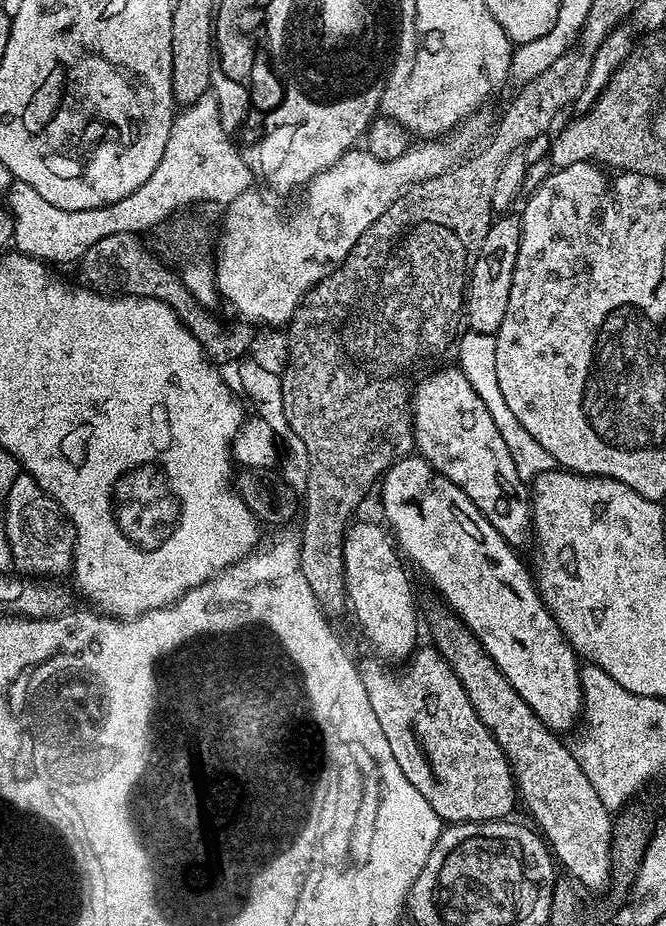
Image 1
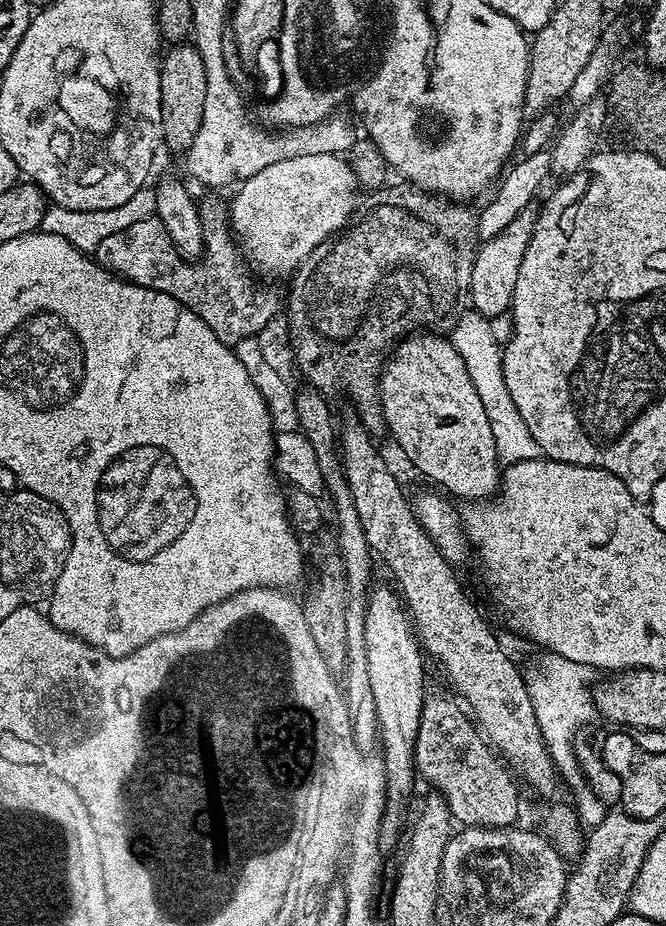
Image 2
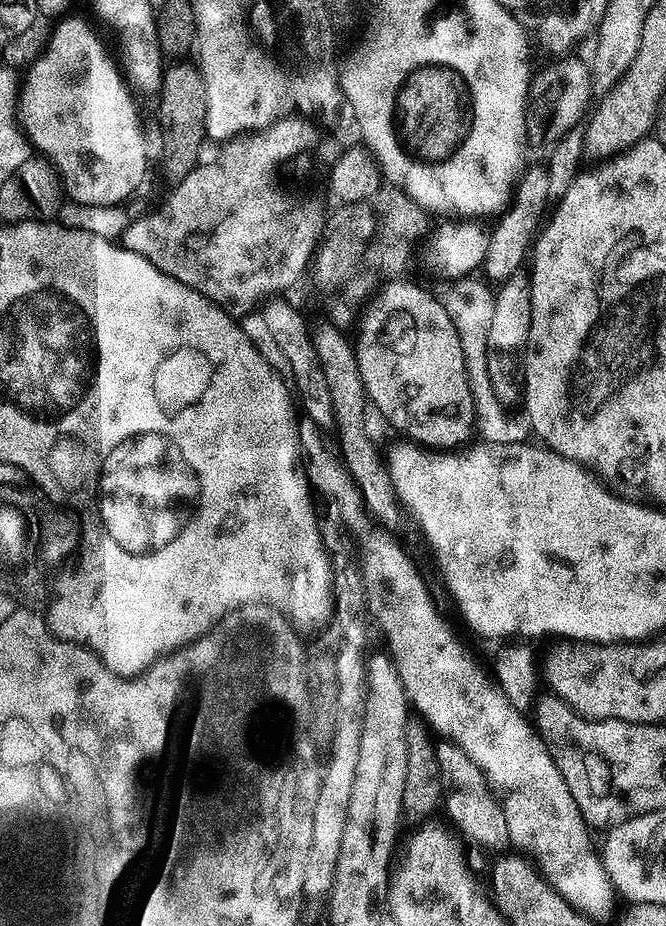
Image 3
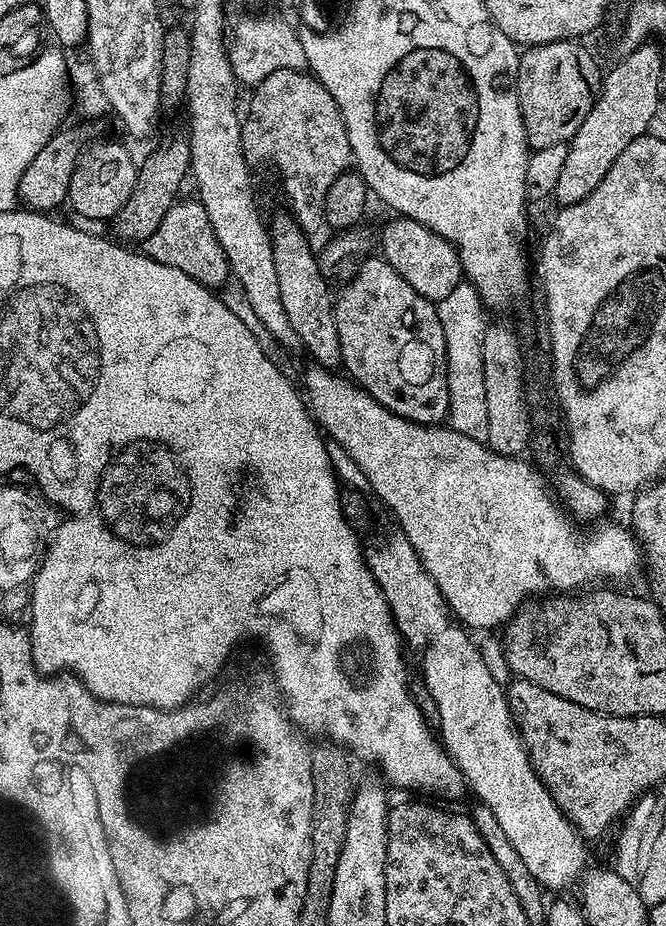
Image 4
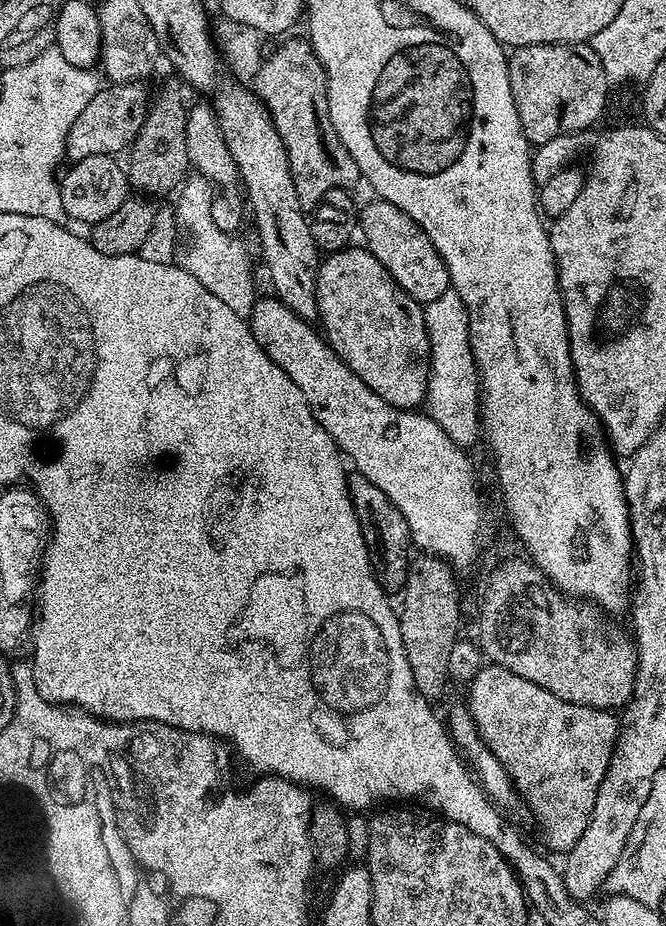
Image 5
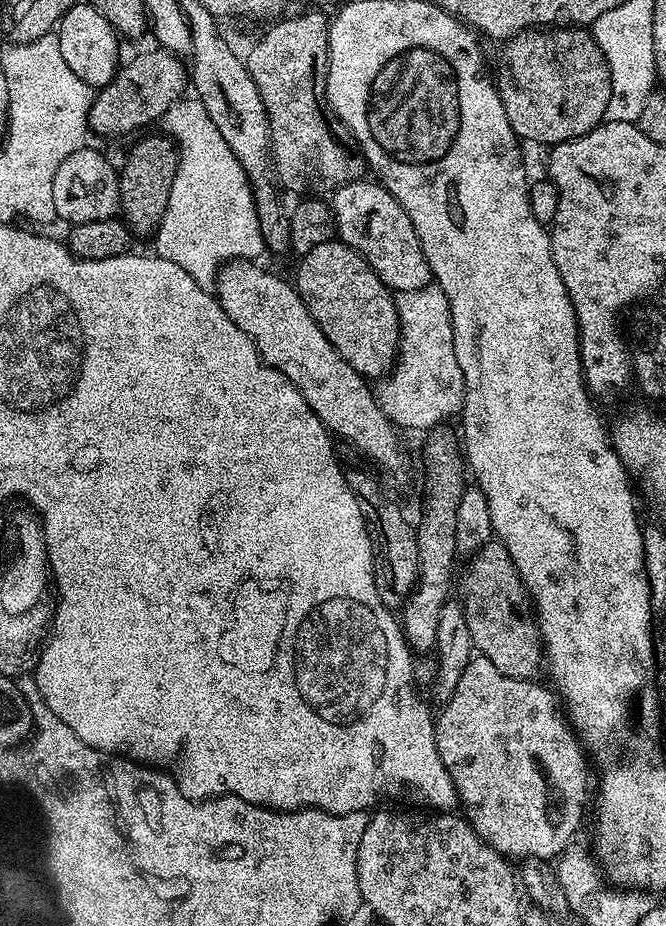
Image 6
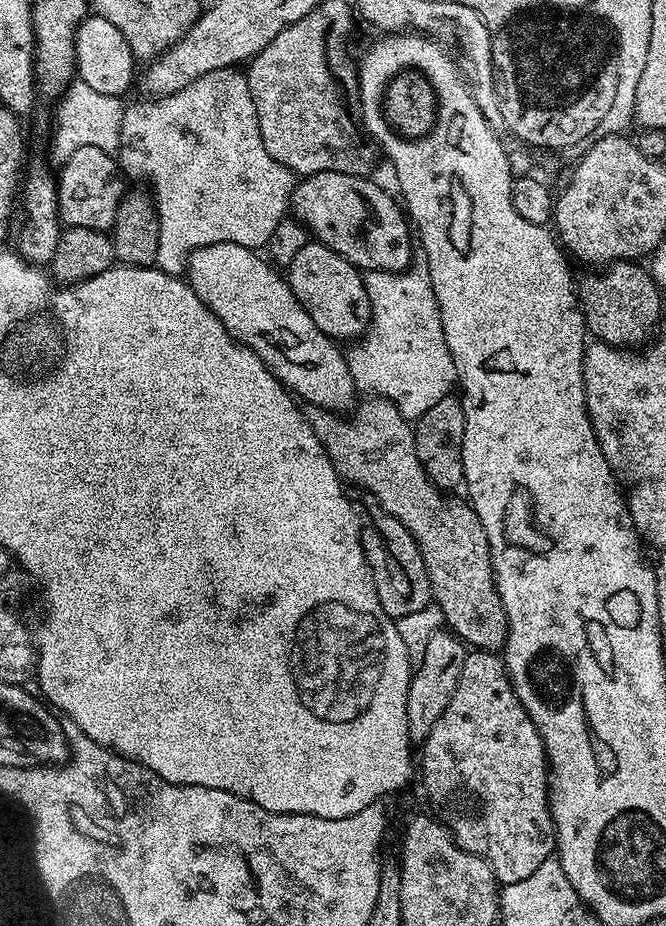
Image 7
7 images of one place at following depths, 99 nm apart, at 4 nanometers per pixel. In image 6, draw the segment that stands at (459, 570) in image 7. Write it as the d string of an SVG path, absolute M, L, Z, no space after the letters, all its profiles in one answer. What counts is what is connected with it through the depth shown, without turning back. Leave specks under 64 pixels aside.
M489 542L475 553L474 559L464 576L468 597L462 600L473 649L510 678L536 680L545 663L540 625L507 548L499 542Z

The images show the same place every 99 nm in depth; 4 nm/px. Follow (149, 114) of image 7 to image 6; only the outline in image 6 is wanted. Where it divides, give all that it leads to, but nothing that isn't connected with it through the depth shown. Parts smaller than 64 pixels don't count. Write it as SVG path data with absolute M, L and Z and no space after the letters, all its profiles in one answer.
M181 98L166 110L162 117L163 131L176 143L176 151L180 153L178 166L174 174L174 186L170 186L170 202L166 206L166 214L160 223L160 229L154 237L155 255L166 258L166 262L174 262L174 266L182 266L194 282L205 286L216 283L216 273L229 260L251 260L265 255L266 249L258 214L256 213L256 197L248 173L238 162L226 138L218 134L214 122L210 122L210 114L206 114L206 106L195 98Z

